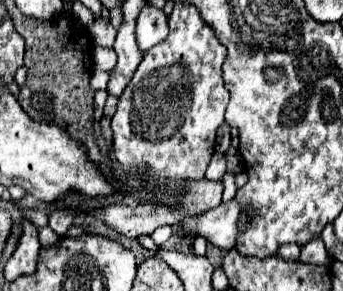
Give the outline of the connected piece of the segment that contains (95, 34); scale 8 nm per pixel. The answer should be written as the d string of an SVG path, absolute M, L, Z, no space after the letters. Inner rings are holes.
M102 18L100 22L94 22L92 28L90 28L90 34L94 38L96 44L104 46L104 48L112 48L114 44L114 38L116 38L116 30Z

